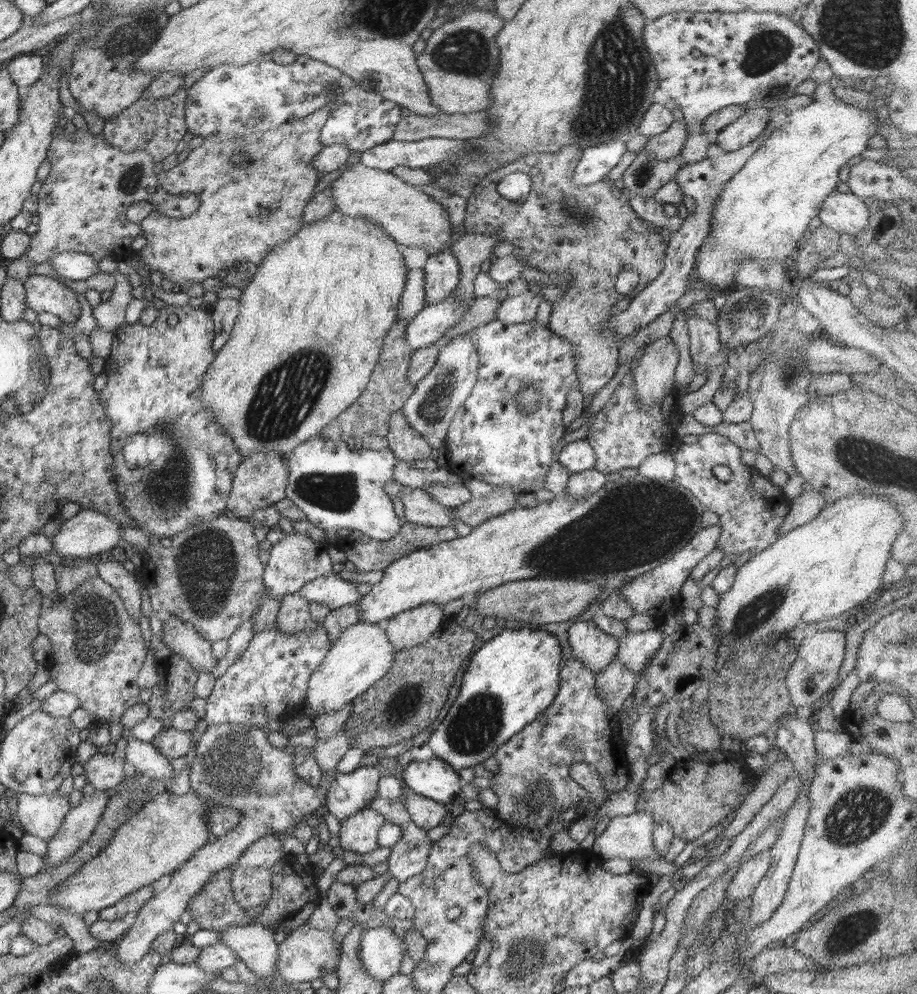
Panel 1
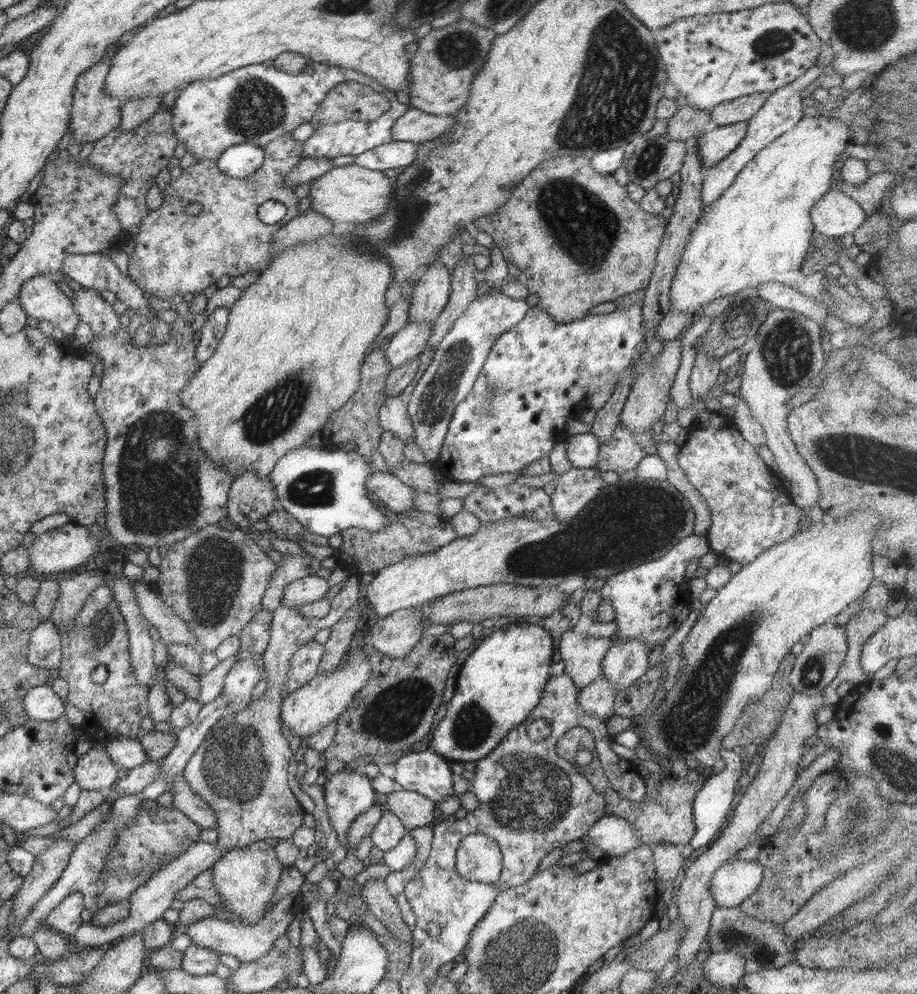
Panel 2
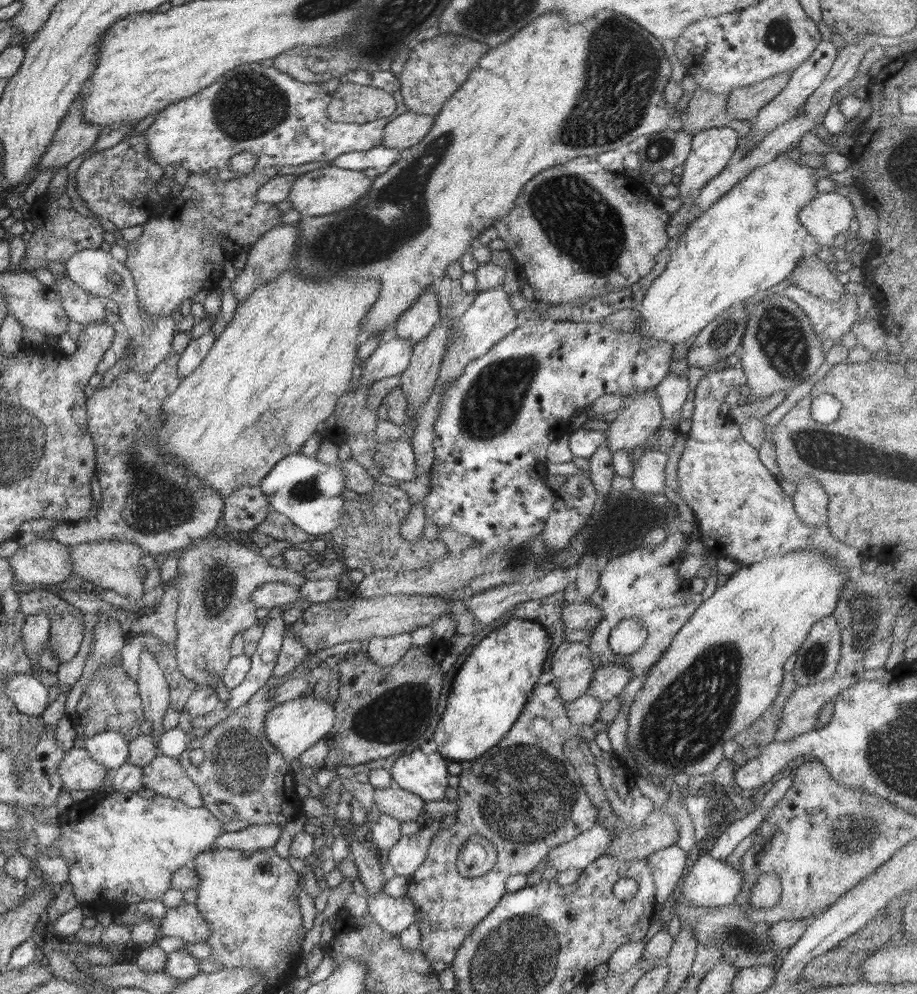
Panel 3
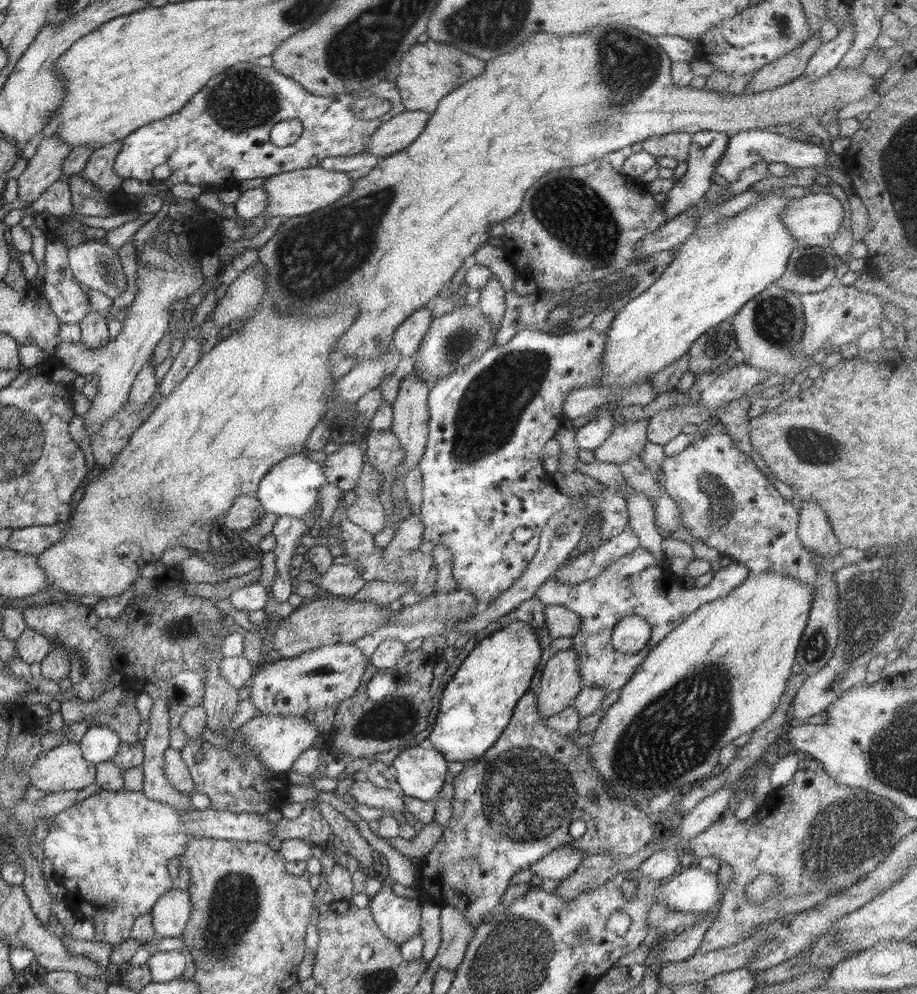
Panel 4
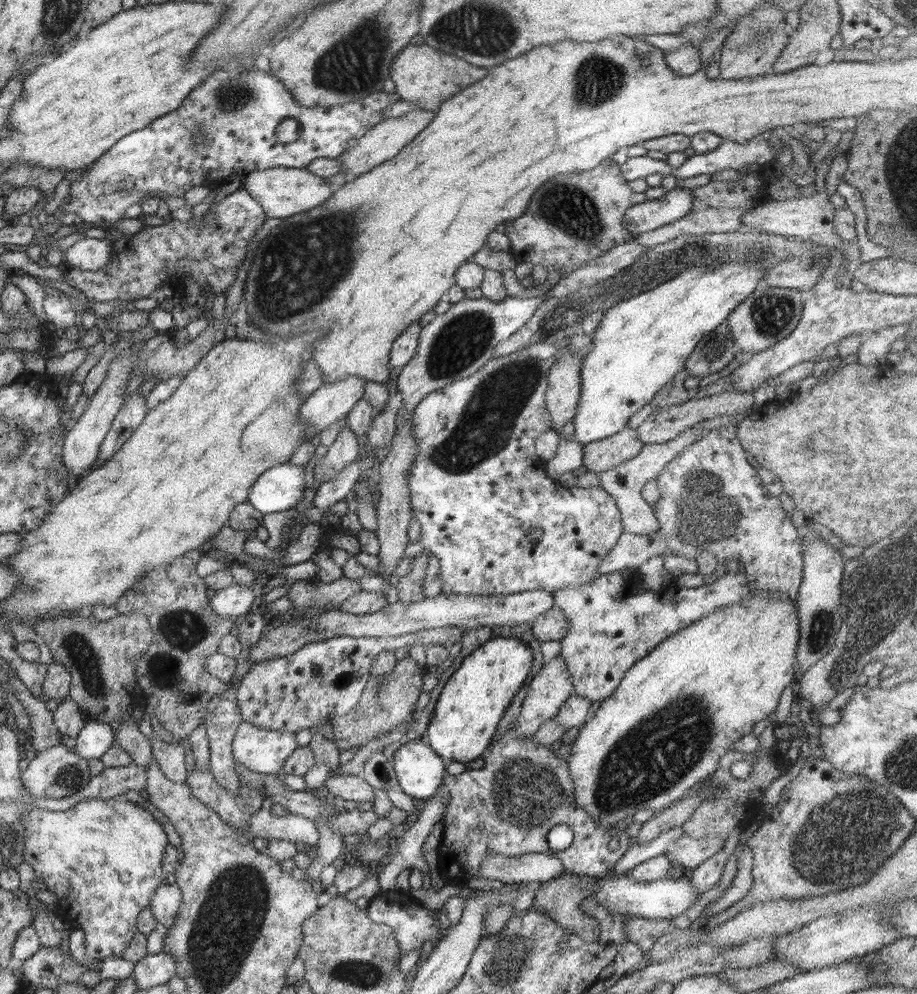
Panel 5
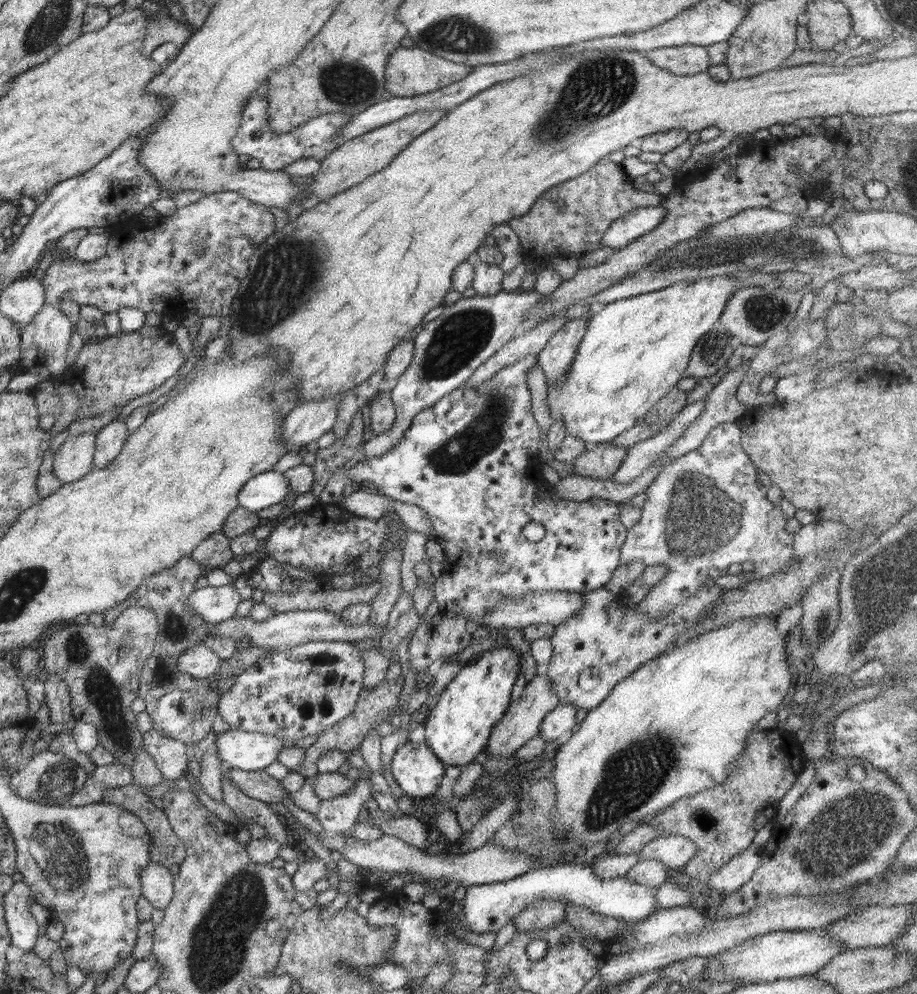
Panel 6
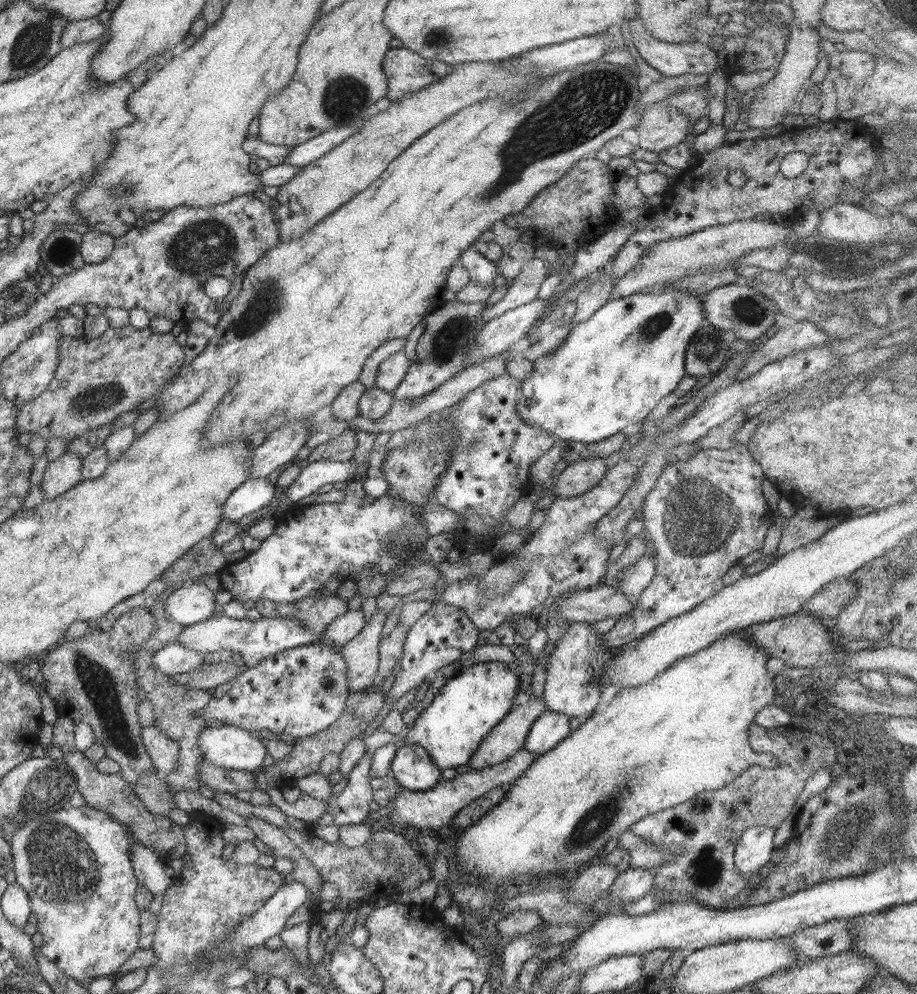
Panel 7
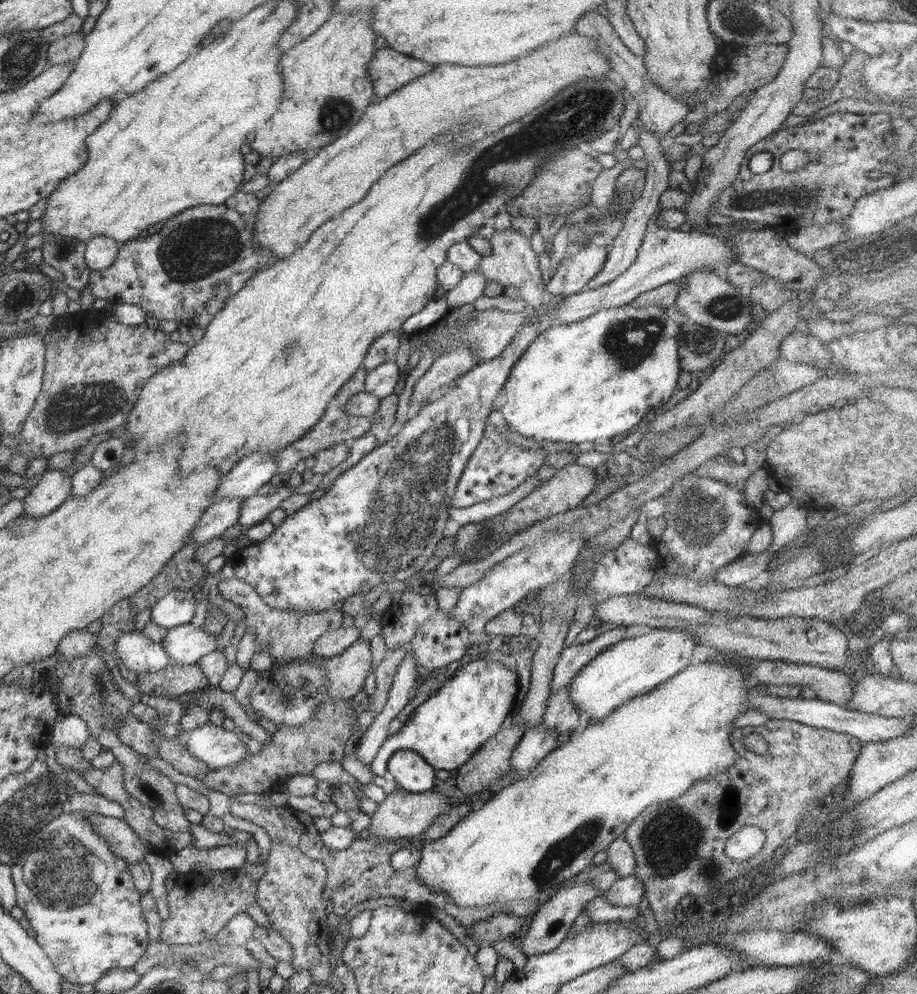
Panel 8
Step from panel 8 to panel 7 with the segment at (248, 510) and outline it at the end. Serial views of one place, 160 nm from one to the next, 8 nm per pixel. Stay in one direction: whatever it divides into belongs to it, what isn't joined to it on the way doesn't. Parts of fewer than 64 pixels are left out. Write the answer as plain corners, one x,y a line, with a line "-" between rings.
353,458
346,462
311,460
298,478
285,488
285,498
288,502
298,505
299,500
316,493
320,486
335,482
349,482
356,471
357,462

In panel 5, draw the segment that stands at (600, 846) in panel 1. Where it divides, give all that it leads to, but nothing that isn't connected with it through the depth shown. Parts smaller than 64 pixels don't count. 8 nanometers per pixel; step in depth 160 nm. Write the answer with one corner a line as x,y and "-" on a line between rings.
549,851
524,854
524,856
488,856
480,864
477,874
482,880
500,880
504,884
546,882
555,879
566,870
562,862

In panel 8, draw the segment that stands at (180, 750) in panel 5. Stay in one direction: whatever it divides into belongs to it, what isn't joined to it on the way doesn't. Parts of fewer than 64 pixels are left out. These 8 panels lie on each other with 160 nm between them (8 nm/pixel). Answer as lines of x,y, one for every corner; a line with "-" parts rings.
131,712
124,718
122,728
118,728
118,737
140,755
159,757
157,744
153,742
152,727
140,722

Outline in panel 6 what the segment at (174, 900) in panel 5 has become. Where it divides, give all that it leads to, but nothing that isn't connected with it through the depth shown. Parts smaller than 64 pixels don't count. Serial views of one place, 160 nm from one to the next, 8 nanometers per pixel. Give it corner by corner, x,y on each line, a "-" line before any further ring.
150,862
143,868
142,896
147,898
156,910
164,910
174,894
173,875
168,867

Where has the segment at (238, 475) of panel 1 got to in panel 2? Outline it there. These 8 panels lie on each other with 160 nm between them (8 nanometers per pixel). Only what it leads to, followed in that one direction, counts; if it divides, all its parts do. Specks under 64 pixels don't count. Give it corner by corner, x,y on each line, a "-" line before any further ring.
247,470
233,479
227,500
227,515
240,528
247,529
277,507
277,496
267,476
260,478

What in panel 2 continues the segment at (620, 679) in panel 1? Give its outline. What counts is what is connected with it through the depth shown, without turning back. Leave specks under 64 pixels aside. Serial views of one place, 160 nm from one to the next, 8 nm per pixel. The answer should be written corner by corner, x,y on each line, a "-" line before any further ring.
601,676
592,684
579,689
577,701
588,714
607,720
614,715
613,704
618,691
610,680

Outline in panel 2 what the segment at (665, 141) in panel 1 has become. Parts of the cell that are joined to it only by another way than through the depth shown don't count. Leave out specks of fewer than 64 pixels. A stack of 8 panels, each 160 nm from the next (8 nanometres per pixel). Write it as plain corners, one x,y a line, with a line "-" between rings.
683,105
668,119
668,131
664,134
675,141
688,142
704,134
705,125
712,122
711,110
700,110

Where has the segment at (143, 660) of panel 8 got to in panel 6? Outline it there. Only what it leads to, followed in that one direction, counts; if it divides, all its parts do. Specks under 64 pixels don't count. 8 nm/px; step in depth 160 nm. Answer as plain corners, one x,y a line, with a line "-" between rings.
202,642
185,650
175,662
177,669
202,681
209,681
213,678
223,660
210,648
208,643

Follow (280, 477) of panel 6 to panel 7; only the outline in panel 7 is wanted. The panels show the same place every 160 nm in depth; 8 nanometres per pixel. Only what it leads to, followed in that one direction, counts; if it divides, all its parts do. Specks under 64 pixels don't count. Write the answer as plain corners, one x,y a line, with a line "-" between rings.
248,478
226,499
223,520
239,521
243,516
273,504
277,495
276,485
271,485
267,478

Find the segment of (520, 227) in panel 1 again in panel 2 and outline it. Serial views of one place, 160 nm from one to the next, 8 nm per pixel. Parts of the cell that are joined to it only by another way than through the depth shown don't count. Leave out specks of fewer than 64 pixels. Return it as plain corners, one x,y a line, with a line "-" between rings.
584,154
582,156
558,156
542,162
520,184
513,187
509,199
500,207
500,210
488,216
477,218
472,222
469,230
472,232
488,232
507,262
514,264
521,270
522,279
528,287
528,291
540,299
540,308
552,316
556,322
568,323
586,318
586,315
590,314
590,309
599,304
614,301
620,296
626,296
626,294
632,294
638,292
638,290
645,290
649,285
654,266
656,266
657,252
662,237
665,235
666,225
667,220
664,219
662,214
650,214
640,206
639,202
631,200
626,187
618,184
614,175
604,175
596,172
592,168
589,155

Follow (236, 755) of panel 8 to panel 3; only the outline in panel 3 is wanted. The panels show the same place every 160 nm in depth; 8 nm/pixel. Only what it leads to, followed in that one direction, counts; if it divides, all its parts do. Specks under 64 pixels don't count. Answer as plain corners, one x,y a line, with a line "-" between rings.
311,692
297,699
276,704
266,713
264,732
279,753
288,762
292,762
330,732
335,723
333,704
334,701
317,698

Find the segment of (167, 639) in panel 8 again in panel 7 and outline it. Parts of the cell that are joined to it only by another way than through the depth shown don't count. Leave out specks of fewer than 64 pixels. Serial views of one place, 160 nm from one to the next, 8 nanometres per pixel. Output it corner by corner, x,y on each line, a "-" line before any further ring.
222,614
221,617
212,617
198,624
184,627
180,631
177,642
201,654
218,650
241,653
246,666
252,667
283,650
320,642
321,636
322,632
315,634
311,630
306,630
305,626
302,626
295,618
261,618
258,621
250,621
247,618
234,619

